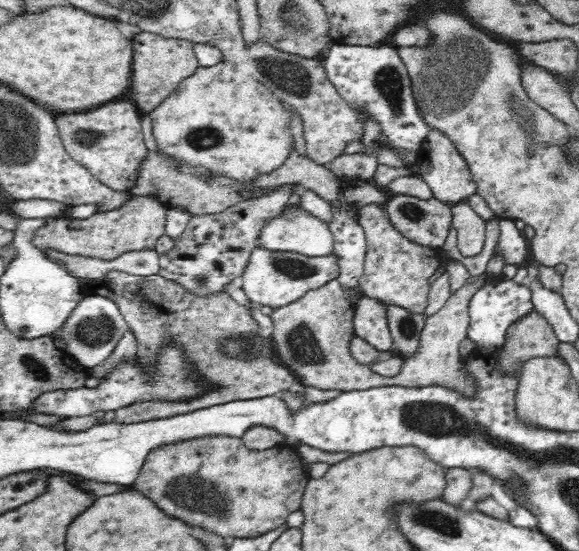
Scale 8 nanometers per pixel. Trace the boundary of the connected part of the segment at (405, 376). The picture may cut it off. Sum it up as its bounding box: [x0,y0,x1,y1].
[269,275,483,399]

